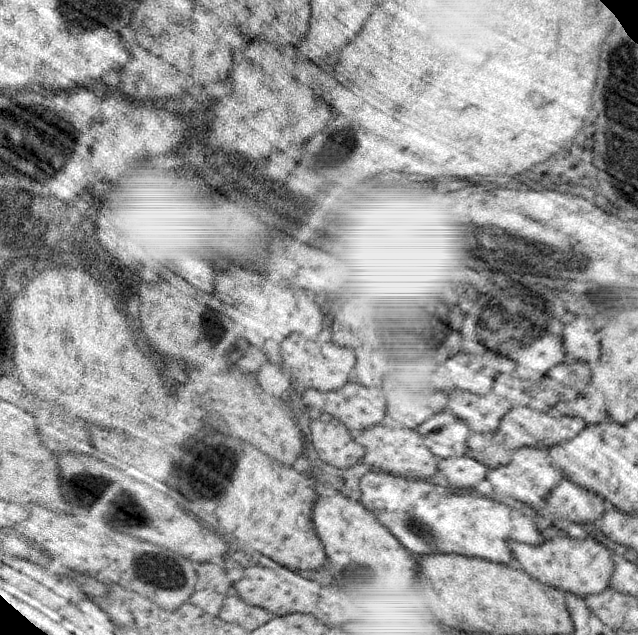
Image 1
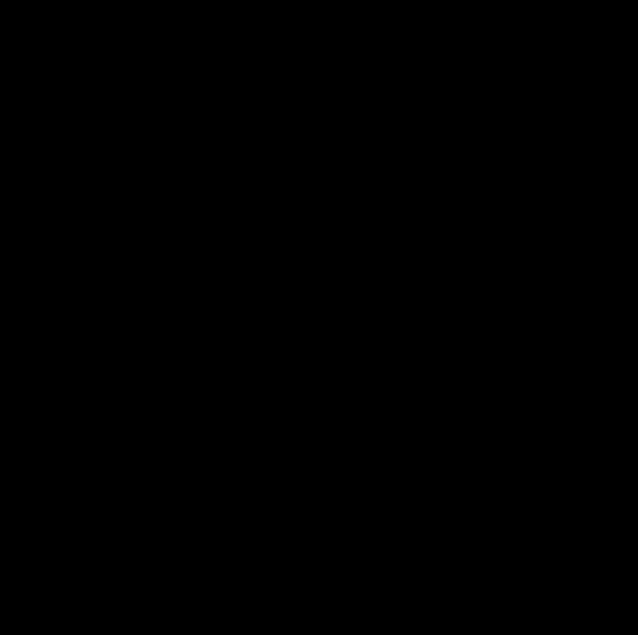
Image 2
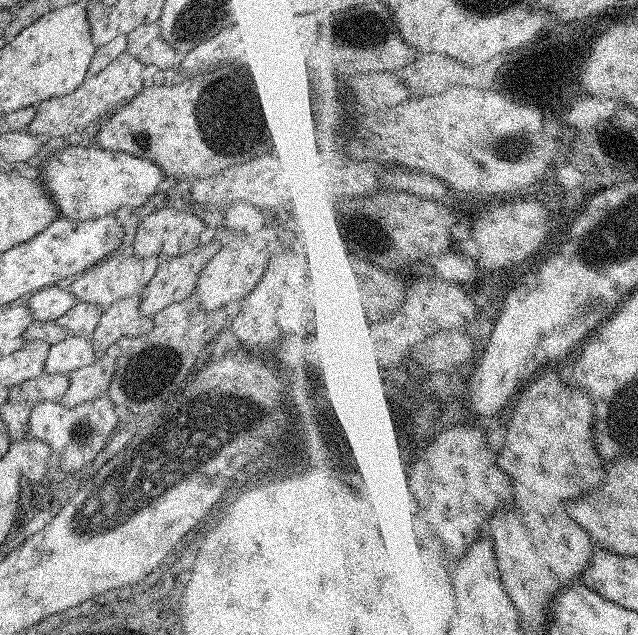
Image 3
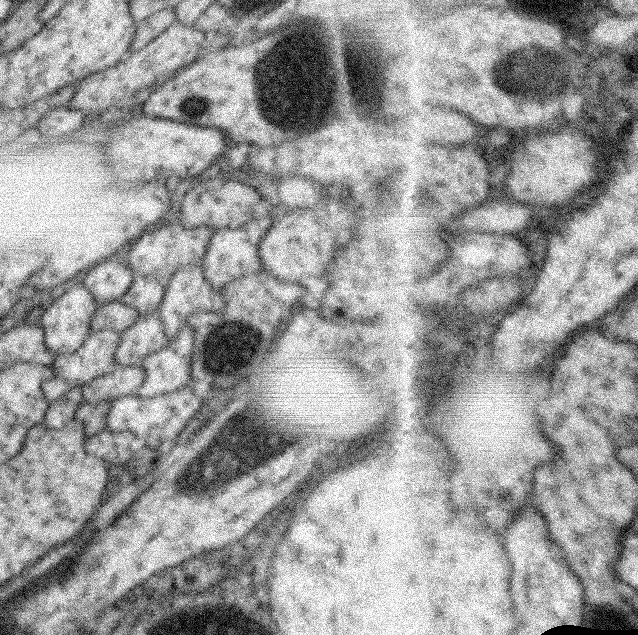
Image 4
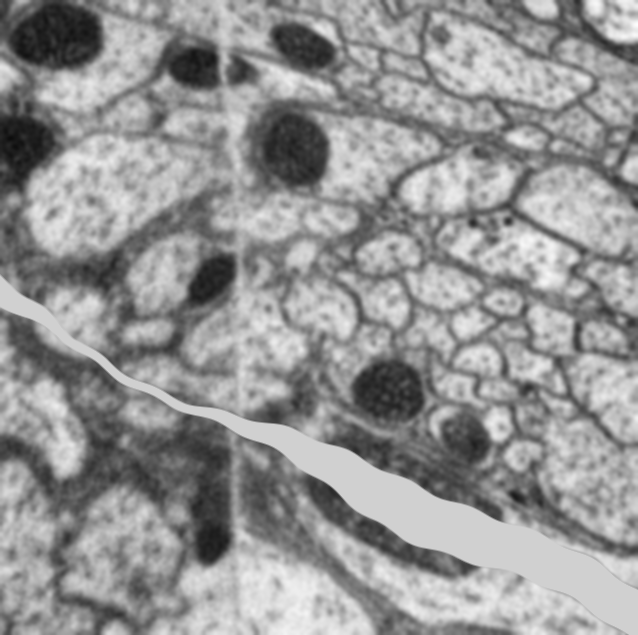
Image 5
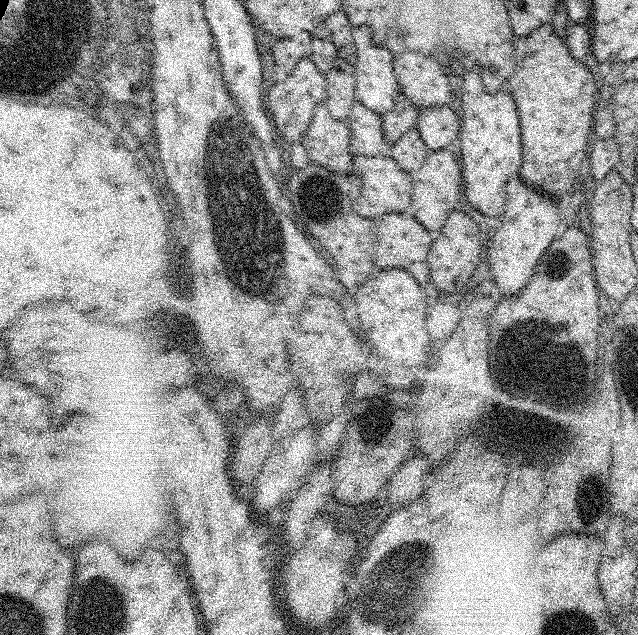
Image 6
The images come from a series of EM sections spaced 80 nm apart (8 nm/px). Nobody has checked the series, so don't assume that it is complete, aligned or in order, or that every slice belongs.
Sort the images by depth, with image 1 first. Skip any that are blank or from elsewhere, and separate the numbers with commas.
1, 5, 3, 4, 6

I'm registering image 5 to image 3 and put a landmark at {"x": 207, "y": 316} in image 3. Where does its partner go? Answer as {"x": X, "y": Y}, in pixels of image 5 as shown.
{"x": 335, "y": 345}

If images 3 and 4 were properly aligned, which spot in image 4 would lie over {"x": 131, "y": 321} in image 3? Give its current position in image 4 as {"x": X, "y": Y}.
{"x": 194, "y": 298}

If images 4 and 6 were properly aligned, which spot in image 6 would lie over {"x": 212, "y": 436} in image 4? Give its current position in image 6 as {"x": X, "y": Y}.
{"x": 249, "y": 138}

